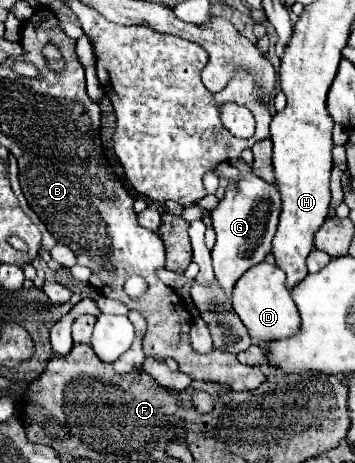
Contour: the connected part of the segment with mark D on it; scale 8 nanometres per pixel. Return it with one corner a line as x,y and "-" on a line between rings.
261,262
249,268
249,272
245,272
237,280
237,284
233,286
233,308
249,330
253,342
281,340
299,330
299,312
289,288
285,286
285,272
275,264

